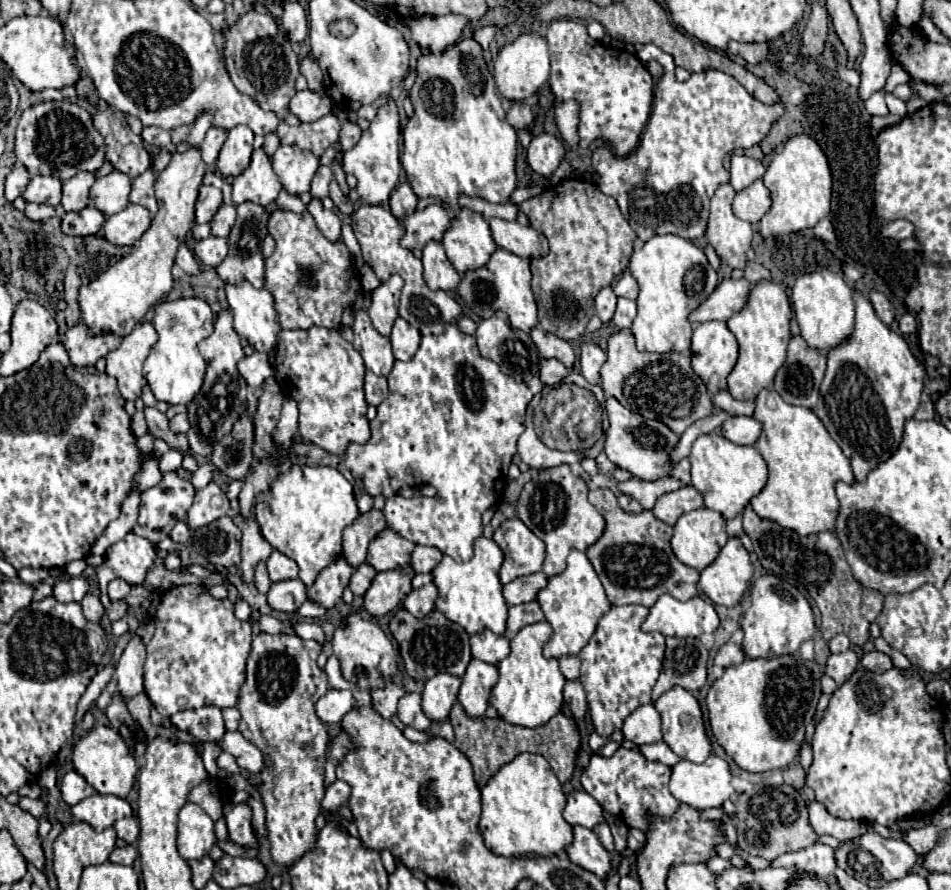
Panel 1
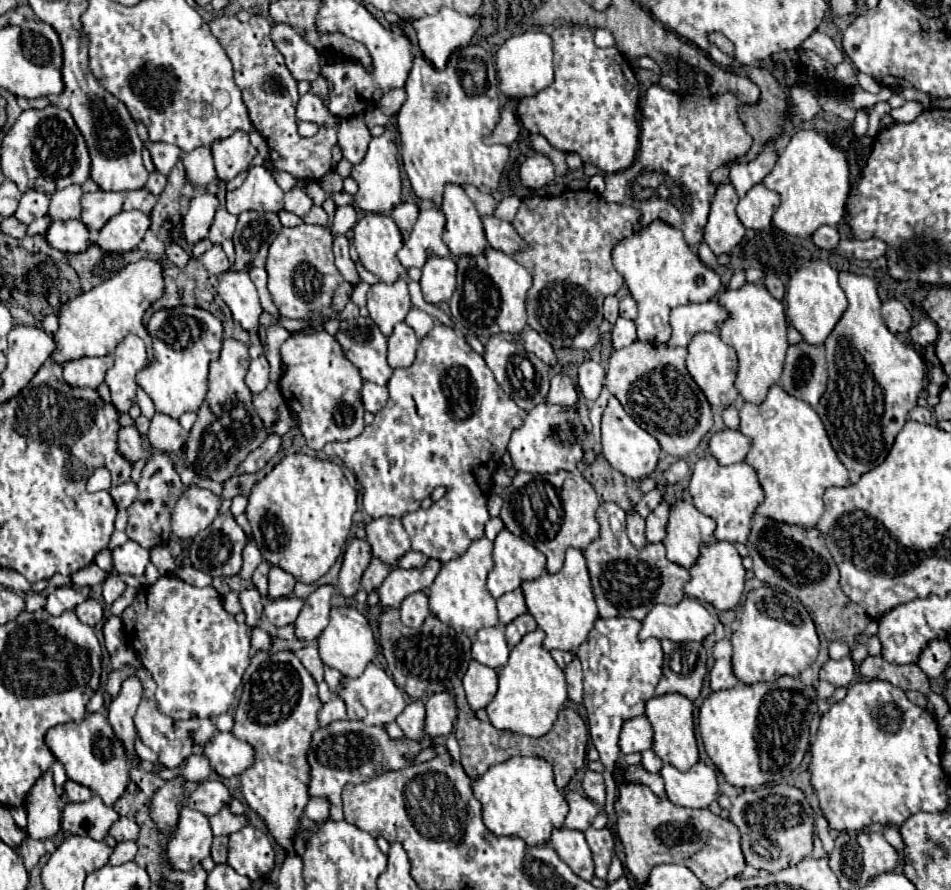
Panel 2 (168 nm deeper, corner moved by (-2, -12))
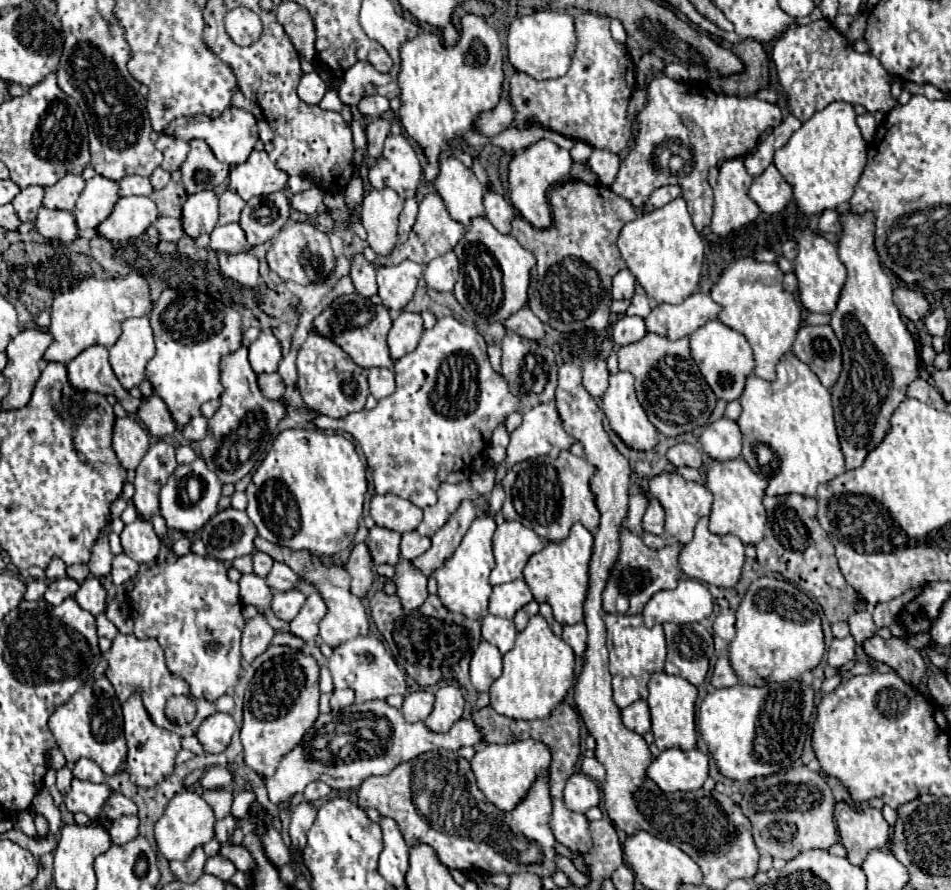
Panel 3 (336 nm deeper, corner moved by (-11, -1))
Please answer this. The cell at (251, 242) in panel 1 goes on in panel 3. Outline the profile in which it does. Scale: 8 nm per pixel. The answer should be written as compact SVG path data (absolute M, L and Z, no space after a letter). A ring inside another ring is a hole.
M273 192L267 196L255 196L247 200L241 212L241 228L247 234L251 246L271 240L289 220L289 198L283 192Z

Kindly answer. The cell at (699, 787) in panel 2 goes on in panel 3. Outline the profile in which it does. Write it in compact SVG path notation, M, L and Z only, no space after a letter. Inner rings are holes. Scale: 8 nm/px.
M669 748L651 760L647 776L665 792L697 790L709 776L709 756L699 748Z

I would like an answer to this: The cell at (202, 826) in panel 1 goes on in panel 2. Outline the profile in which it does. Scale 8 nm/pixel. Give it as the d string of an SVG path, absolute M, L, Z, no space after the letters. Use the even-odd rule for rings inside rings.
M182 807L176 835L172 841L168 841L166 847L166 855L172 867L178 871L192 869L202 859L210 857L210 845L212 827L208 823L208 817L204 817L200 811Z

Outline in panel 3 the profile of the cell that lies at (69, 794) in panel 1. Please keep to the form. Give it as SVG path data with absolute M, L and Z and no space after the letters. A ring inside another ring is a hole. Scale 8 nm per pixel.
M79 758L75 762L75 768L73 768L73 776L79 778L79 780L89 780L89 782L95 782L95 784L103 784L105 782L105 774L103 770L89 758Z

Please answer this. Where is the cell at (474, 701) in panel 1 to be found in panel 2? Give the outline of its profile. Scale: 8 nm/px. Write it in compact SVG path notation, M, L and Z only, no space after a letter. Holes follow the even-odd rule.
M472 661L466 675L464 675L464 691L472 711L484 709L498 689L498 675L494 669Z

